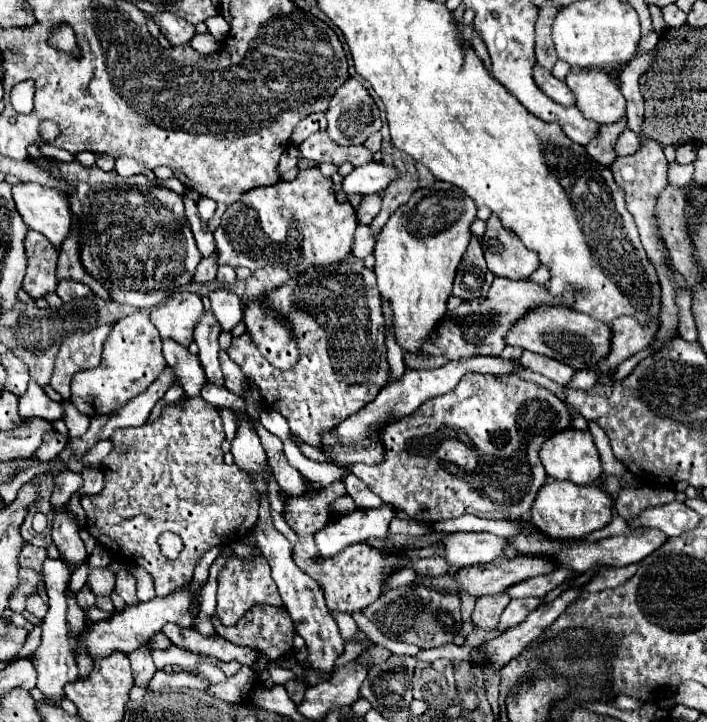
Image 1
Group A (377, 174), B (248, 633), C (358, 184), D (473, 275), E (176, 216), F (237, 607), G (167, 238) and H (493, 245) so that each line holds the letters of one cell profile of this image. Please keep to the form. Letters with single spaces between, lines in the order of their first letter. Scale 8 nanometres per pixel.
A C
B
D
E G
F
H

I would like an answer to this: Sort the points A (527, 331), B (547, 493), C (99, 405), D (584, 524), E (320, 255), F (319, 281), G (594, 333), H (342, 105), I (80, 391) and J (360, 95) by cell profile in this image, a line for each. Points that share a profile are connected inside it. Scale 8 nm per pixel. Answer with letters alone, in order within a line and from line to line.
A G
B D
C I
E
F
H J

